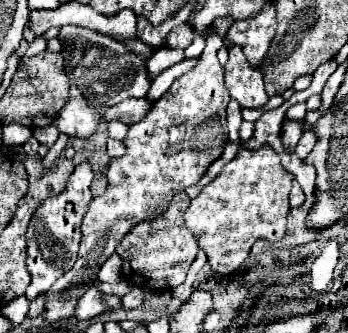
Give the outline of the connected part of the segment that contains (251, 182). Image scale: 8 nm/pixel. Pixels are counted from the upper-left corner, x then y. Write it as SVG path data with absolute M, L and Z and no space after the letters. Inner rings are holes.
M241 143L239 155L229 161L195 199L191 199L183 219L197 237L199 249L205 251L213 273L235 275L257 239L275 243L285 235L291 181L293 175L281 165L281 157L269 145L253 151Z

